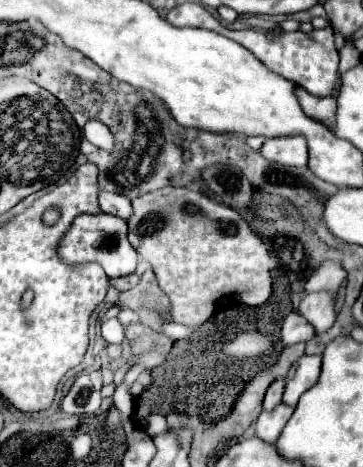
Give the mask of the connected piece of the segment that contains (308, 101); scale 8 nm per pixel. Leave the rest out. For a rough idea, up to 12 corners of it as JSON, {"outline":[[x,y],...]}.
{"outline":[[297,86],[307,116],[335,128],[337,100],[317,98]]}

